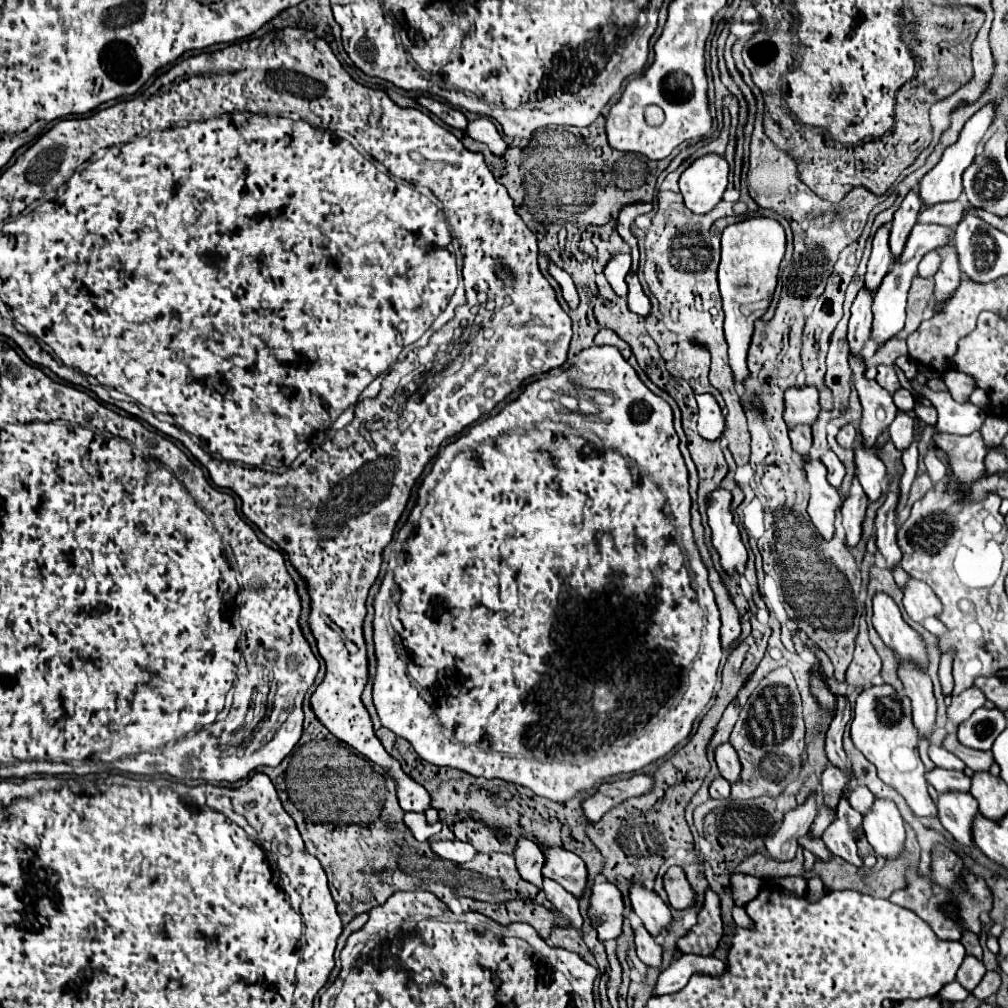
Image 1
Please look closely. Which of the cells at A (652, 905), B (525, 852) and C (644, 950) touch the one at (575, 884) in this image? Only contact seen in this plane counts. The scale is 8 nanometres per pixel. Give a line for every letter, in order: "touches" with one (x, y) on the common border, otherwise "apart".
A: apart
B: touches (545, 860)
C: apart

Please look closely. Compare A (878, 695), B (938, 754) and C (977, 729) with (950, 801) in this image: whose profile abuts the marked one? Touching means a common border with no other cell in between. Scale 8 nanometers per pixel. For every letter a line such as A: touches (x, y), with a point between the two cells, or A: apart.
A: touches (937, 809)
B: apart
C: apart

